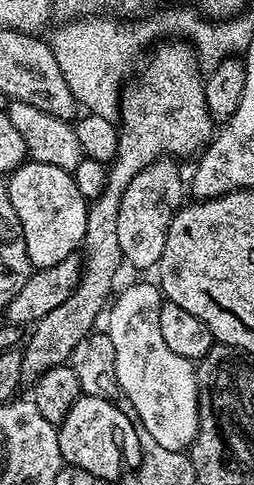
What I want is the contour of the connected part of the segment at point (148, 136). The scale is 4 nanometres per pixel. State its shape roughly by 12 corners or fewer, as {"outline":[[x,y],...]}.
{"outline":[[180,41],[121,90],[118,151],[91,200],[74,293],[31,328],[21,380],[65,366],[114,295],[126,185],[214,138]]}

